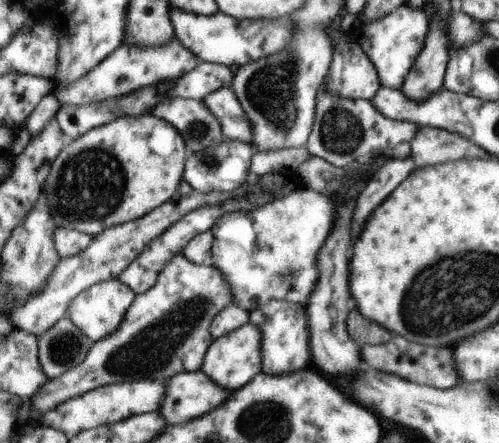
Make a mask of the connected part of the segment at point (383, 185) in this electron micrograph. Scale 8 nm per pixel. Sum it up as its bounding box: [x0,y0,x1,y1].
[352,158,415,238]

